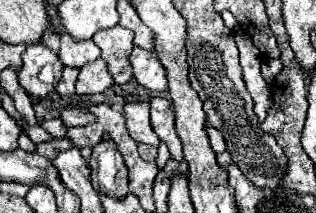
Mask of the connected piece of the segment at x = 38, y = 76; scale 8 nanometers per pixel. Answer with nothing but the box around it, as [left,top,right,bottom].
[18,42,64,98]

